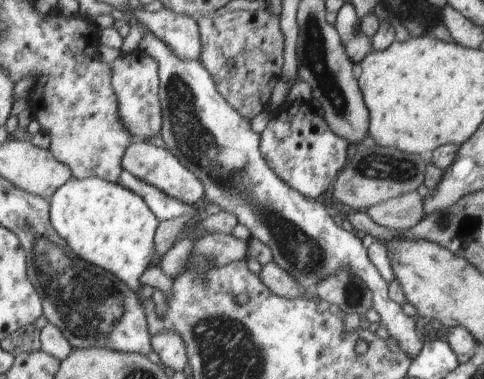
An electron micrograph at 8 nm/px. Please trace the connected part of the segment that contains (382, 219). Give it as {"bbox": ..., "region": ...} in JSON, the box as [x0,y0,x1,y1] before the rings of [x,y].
{"bbox":[364,190,424,231],"region":[[[416,190],[374,204],[364,211],[375,224],[404,231],[415,226],[424,214],[422,198]]]}

